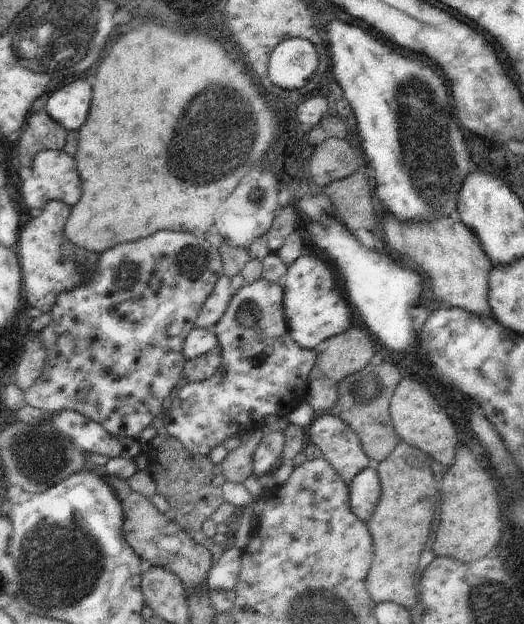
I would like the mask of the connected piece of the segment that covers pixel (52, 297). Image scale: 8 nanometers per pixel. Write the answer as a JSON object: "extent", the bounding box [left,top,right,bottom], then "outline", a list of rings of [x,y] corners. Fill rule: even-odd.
{"extent":[17,200,100,313],"outline":[[[60,200],[47,201],[40,215],[20,227],[17,256],[21,265],[22,289],[25,306],[37,307],[46,313],[54,307],[62,293],[68,293],[94,277],[94,261],[100,254],[80,249],[64,235],[64,228],[70,217],[72,206]]]}

